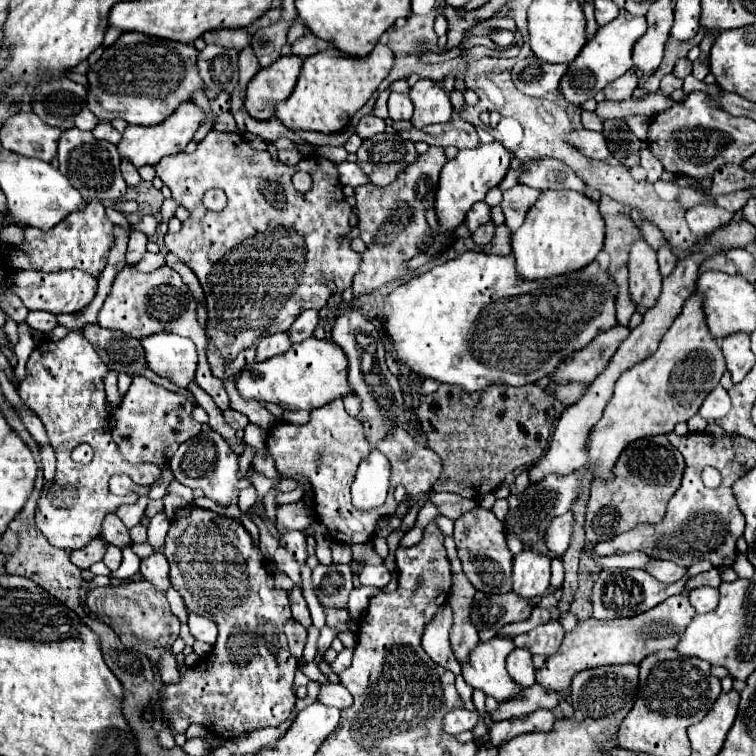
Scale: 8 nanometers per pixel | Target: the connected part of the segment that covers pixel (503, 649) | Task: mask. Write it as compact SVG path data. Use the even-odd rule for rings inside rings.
M497 635L489 641L479 641L477 647L469 653L467 663L463 665L465 681L485 691L485 695L495 697L497 701L513 699L521 687L509 679L505 669L507 653L515 649L513 639L507 635Z

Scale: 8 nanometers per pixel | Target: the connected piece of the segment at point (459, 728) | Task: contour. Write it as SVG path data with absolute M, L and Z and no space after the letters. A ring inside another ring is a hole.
M453 709L443 717L443 731L451 735L459 735L471 729L473 729L473 713L467 709Z

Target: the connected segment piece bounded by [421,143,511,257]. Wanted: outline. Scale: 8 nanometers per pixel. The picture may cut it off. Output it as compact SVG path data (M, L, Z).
M489 143L479 145L477 149L459 151L459 155L453 161L445 163L435 195L435 213L439 221L439 231L433 231L431 239L421 243L421 253L433 257L437 253L443 253L447 247L455 243L455 231L465 221L467 211L473 207L473 203L483 201L489 189L497 187L503 181L505 173L509 171L509 163L511 163L511 151L507 151L501 143Z

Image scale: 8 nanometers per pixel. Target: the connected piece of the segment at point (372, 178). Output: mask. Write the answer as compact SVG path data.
M379 133L365 139L357 151L357 165L369 177L369 183L385 187L395 181L395 175L413 163L417 157L415 143L403 141L399 135Z

